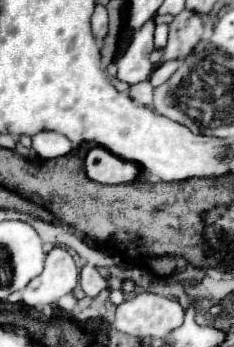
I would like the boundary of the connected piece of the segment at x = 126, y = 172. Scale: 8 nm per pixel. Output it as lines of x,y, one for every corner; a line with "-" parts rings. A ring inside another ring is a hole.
101,147
89,149
83,159
83,165
85,165
85,175
91,181
105,185
133,183
141,175
139,165
133,165
131,161
121,161
121,157
113,157
113,153

